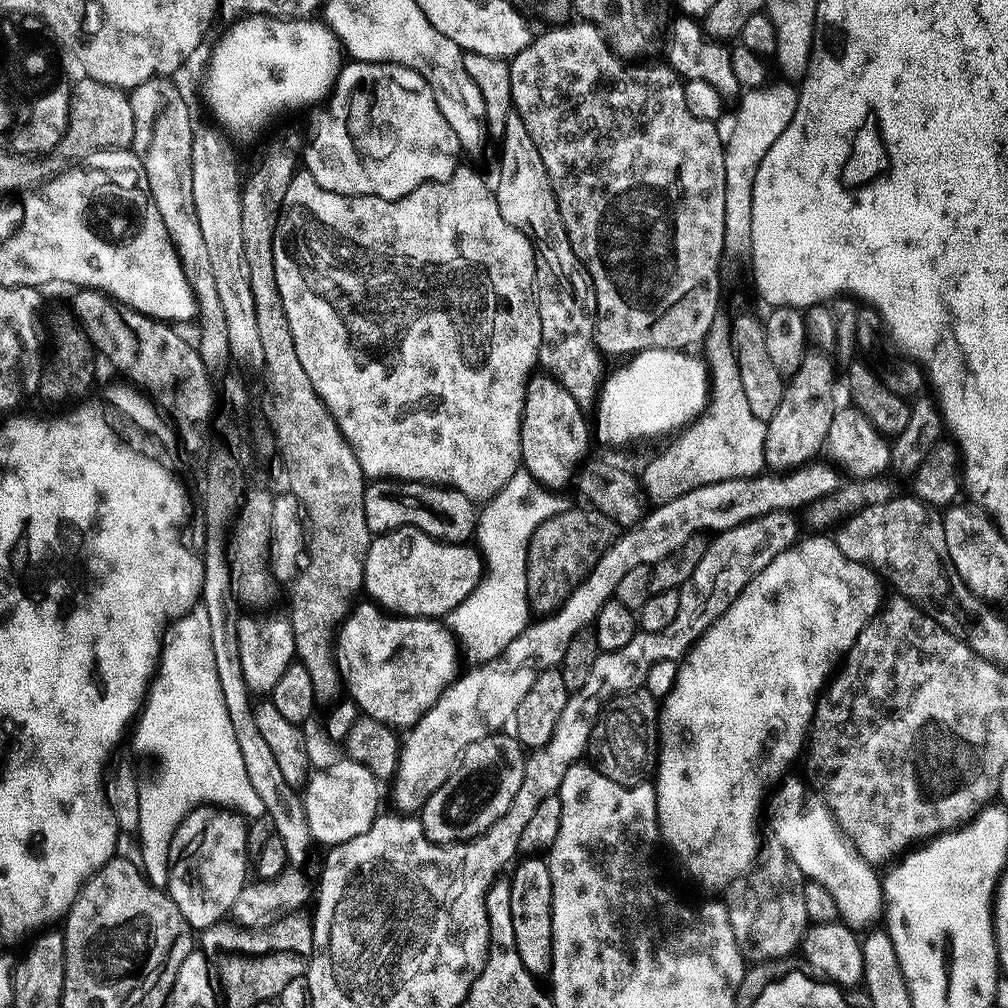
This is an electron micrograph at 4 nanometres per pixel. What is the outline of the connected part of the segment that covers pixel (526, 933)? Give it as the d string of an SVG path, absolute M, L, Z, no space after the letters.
M532 854L522 860L511 869L513 872L512 876L510 875L510 918L514 921L514 942L518 942L518 958L522 958L522 966L526 966L526 970L532 976L543 978L543 976L547 977L552 970L550 870L547 859L539 855Z

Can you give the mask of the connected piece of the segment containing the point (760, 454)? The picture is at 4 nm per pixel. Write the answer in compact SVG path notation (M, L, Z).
M727 347L720 348L706 356L706 367L710 373L710 401L703 416L708 419L704 424L704 436L700 436L700 452L692 456L692 472L688 476L676 476L668 488L679 492L684 484L692 484L696 476L708 472L708 481L716 483L724 479L747 479L759 476L765 471L764 443L766 442L765 421L754 418L742 391L742 380L738 378L736 359Z

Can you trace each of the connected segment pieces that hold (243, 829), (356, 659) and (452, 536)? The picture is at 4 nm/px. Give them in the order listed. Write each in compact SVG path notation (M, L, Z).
M197 806L172 835L168 851L168 887L172 901L193 930L219 925L250 876L249 821L228 806Z
M367 602L351 609L339 621L334 636L336 668L342 673L351 703L363 715L388 724L397 730L408 730L438 702L438 698L458 676L458 646L452 634L439 619L389 614L380 604Z
M376 478L364 489L366 526L373 534L395 528L417 528L435 540L463 544L473 539L478 519L477 505L457 488L429 484L423 480Z

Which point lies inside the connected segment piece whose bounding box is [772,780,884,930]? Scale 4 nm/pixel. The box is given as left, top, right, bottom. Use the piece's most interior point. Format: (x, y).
(805, 828)

